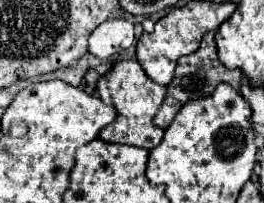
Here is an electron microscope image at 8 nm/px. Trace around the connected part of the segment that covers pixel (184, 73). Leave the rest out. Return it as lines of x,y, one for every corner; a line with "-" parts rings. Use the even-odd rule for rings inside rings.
208,32
208,34
204,34
202,44
200,44
200,48
198,48
194,54
184,56
184,58
178,60
174,80
168,84
168,94
166,94
166,98
164,98
164,102
162,102
160,110
158,110
158,114
154,116
156,126
162,128
162,130
166,130
166,128
172,124
176,112
178,112
178,110
188,102
188,100
208,96
208,94
210,94
210,92
212,92
220,82
232,84
232,86
238,90
240,84
242,84
242,74
240,74
240,70
228,70
228,68
222,66
222,62
218,60
218,54
216,54
214,32

